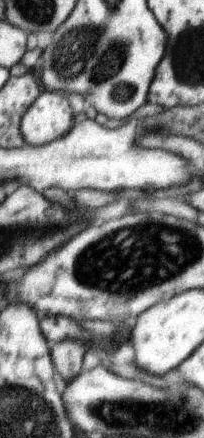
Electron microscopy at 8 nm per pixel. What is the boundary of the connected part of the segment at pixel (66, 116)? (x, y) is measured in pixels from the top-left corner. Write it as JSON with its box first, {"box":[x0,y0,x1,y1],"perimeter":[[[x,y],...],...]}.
{"box":[23,88,75,146],"perimeter":[[[45,88],[23,121],[23,134],[29,145],[43,146],[69,134],[75,123],[71,100],[64,93]]]}

